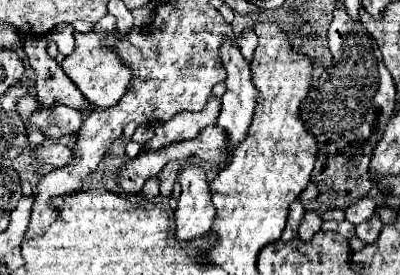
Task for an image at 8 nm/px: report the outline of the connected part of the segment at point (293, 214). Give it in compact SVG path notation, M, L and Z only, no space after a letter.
M296 200L294 204L290 204L288 224L286 224L284 232L282 232L282 238L292 238L292 236L296 234L296 230L298 230L298 224L300 224L302 216L304 216L304 206L302 206L302 202L300 202L300 200Z

